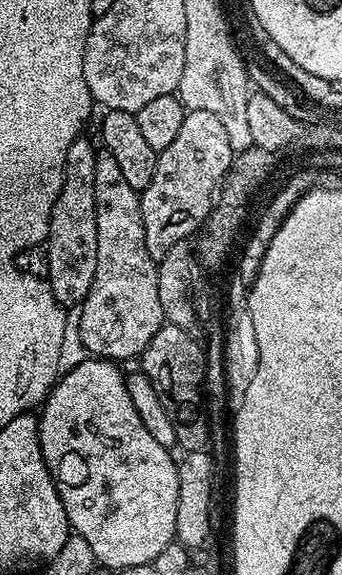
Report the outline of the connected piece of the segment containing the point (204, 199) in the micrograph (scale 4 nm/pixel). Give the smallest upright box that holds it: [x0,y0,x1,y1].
[139,111,233,260]

